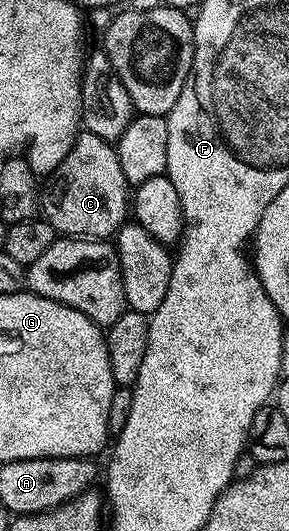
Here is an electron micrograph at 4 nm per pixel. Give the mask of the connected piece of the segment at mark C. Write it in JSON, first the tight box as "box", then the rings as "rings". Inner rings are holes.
{"box":[39,130,131,240],"rings":[[[82,130],[71,145],[67,157],[48,176],[39,195],[43,218],[61,237],[108,240],[116,236],[131,211],[131,185],[123,177],[117,148],[110,140]]]}

